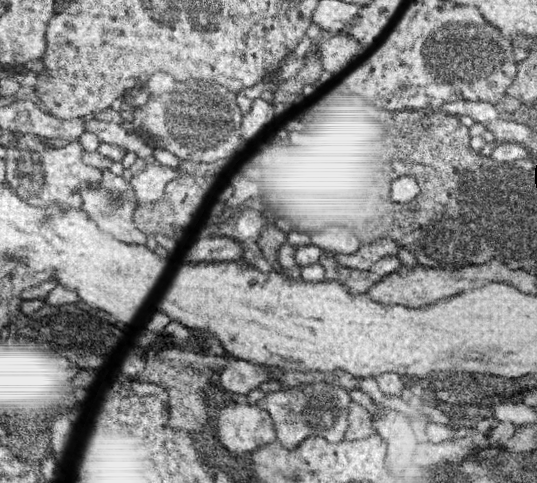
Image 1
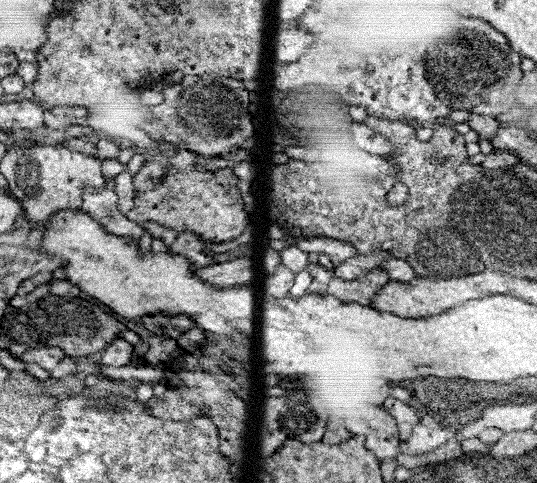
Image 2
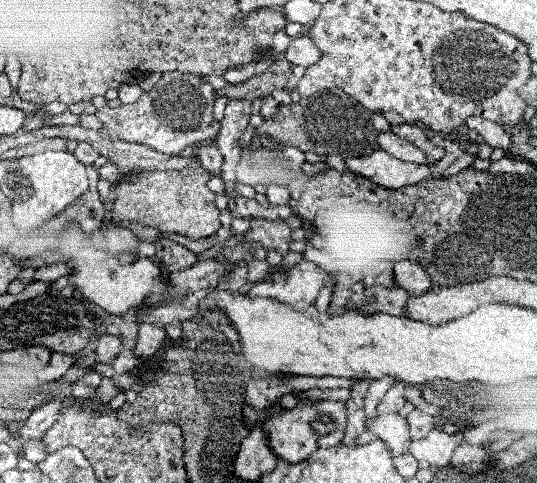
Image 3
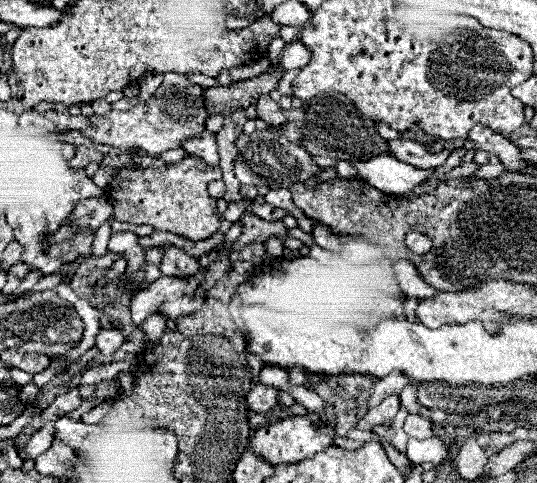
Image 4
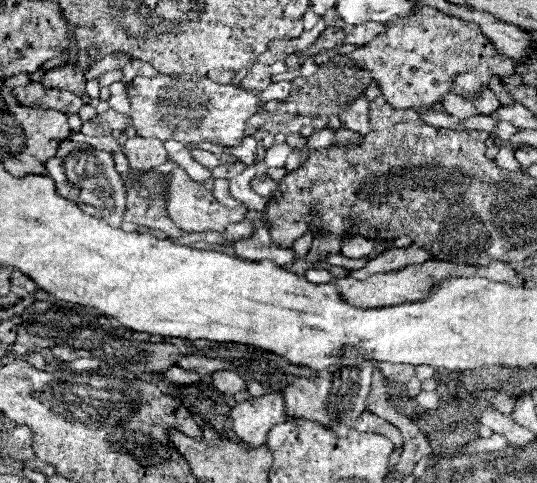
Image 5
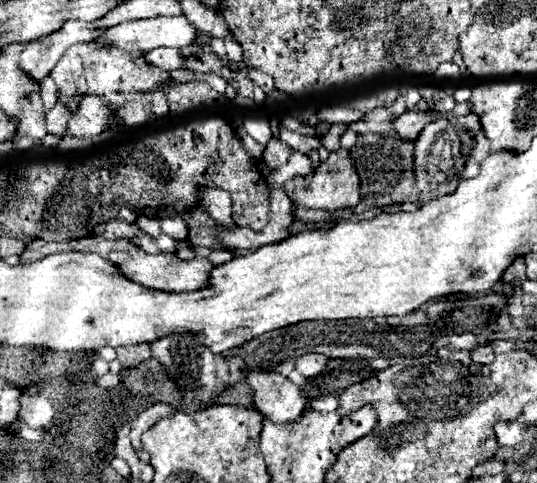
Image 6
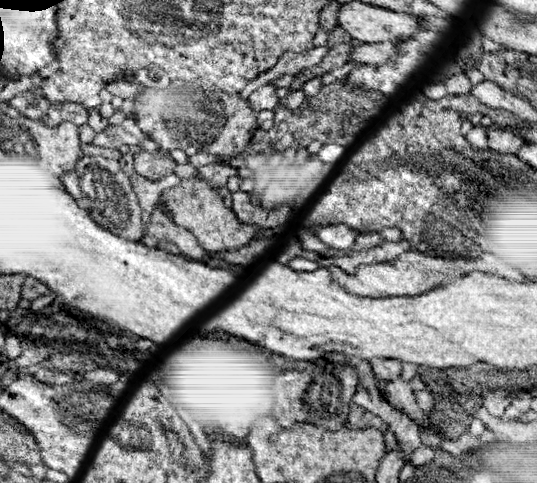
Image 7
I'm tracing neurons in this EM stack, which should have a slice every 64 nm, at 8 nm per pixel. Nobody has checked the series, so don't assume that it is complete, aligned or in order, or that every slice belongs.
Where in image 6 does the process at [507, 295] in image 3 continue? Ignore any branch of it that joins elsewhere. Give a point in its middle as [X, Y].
[165, 271]

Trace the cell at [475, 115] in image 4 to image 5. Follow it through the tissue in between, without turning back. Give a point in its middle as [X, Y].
[414, 61]

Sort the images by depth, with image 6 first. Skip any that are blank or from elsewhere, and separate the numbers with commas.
6, 5, 7, 1, 2, 3, 4

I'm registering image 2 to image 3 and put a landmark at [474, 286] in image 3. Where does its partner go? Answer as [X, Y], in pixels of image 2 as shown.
[463, 285]

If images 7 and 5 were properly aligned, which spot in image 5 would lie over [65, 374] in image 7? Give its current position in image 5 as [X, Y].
[53, 365]

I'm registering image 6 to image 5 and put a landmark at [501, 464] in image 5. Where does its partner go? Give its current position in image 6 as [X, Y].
[34, 459]

